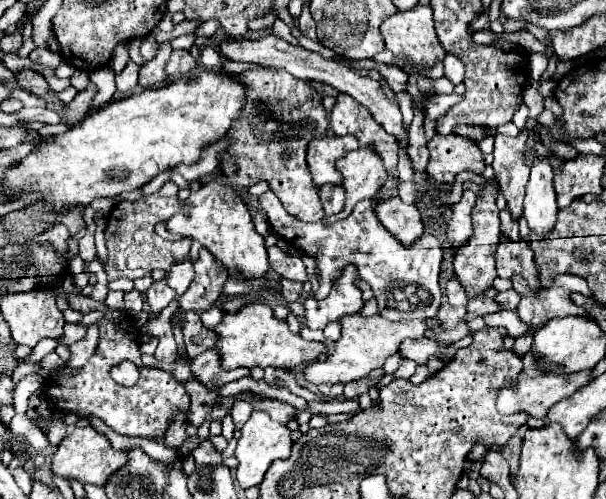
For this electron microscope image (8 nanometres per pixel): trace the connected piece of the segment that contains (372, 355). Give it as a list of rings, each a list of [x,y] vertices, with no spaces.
[[[354,314],[354,316],[344,316],[340,320],[340,324],[342,324],[342,338],[334,344],[332,354],[328,354],[328,358],[324,362],[314,362],[314,364],[308,364],[304,368],[308,382],[312,382],[312,384],[322,384],[322,382],[348,384],[352,380],[360,380],[360,378],[368,376],[372,370],[382,368],[386,358],[396,354],[400,350],[400,344],[406,338],[424,338],[424,334],[430,328],[438,326],[440,320],[438,318],[426,318],[426,320],[392,322],[392,320],[382,318],[380,314],[376,314],[372,318],[364,318],[360,314]]]

